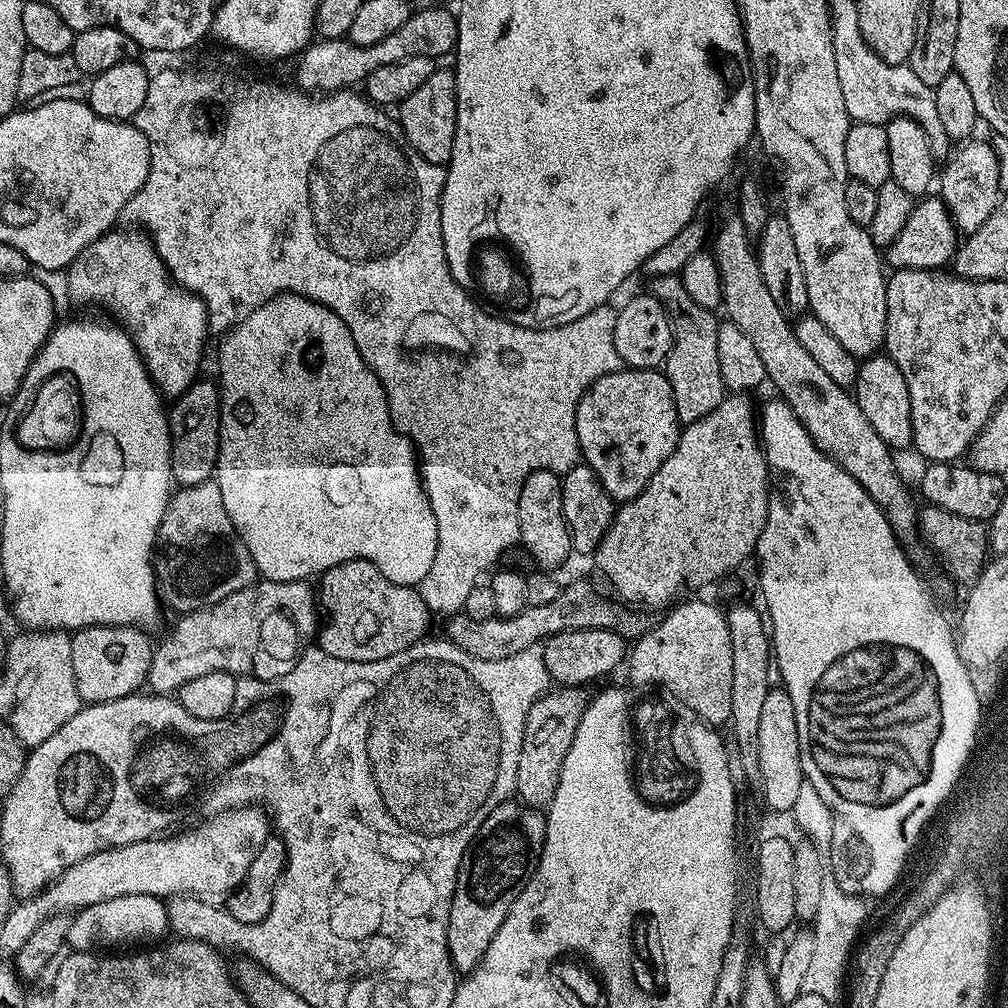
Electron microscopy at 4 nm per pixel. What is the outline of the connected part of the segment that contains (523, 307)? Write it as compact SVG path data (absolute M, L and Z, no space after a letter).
M480 236L468 248L468 285L464 287L480 307L492 316L500 316L523 328L556 328L560 325L554 314L542 310L542 297L536 293L532 267L524 260L516 240L509 236Z

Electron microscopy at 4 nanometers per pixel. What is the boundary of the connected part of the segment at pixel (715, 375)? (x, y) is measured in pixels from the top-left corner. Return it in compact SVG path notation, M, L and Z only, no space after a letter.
M679 275L654 276L651 277L650 284L651 295L660 299L672 324L672 345L668 351L668 358L662 365L662 371L672 387L674 406L681 425L693 424L698 422L698 418L706 418L706 414L717 408L726 395L722 370L718 370L720 324L718 319L716 320L717 313L698 306L698 302L690 298Z

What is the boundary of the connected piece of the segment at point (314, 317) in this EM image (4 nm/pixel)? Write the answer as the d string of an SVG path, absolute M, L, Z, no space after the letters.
M295 294L275 296L273 300L268 300L266 303L261 304L260 307L251 309L245 316L248 317L245 320L243 317L223 337L223 340L225 339L224 345L220 348L220 376L218 375L218 387L220 390L220 449L218 450L218 462L216 463L214 479L218 482L218 490L222 490L222 506L230 518L235 535L240 537L240 540L246 546L246 550L250 550L250 558L254 558L254 566L257 573L263 579L273 580L274 582L307 581L309 578L312 578L308 576L313 576L313 578L319 577L326 570L330 570L342 562L369 560L382 575L390 578L390 582L394 582L398 586L416 588L423 585L426 574L430 574L430 566L434 566L434 554L438 550L438 522L434 518L434 510L428 505L428 495L424 493L424 485L420 482L420 465L415 447L407 436L404 436L392 425L392 415L388 409L388 399L384 393L383 386L380 384L380 379L372 373L371 366L364 361L362 354L358 354L358 346L354 346L354 338L350 334L346 322L342 322L342 318L338 318L338 314L334 314L326 306L319 304L317 300L308 300L305 296L297 296Z

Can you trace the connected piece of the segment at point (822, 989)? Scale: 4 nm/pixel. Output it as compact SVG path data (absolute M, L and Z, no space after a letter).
M825 879L818 905L818 914L811 921L810 931L814 940L811 965L803 979L803 992L818 994L818 998L826 998L826 1002L835 1005L840 996L846 992L846 977L850 972L850 961L854 949L861 939L860 927L868 920L869 901L863 896L852 896L842 891L835 880Z

